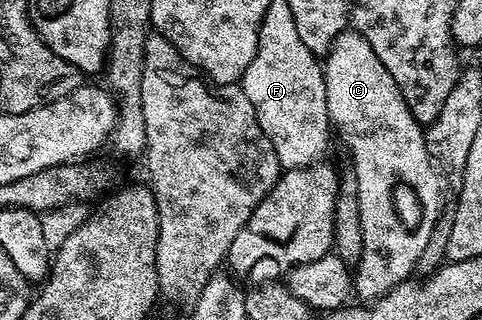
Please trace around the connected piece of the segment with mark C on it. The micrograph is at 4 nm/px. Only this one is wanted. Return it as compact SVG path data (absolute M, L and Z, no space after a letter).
M351 31L339 33L323 58L322 68L328 119L348 144L352 152L350 161L358 177L364 251L354 271L354 293L361 302L371 303L387 297L397 285L405 284L412 272L417 272L422 251L426 251L426 243L430 243L430 231L434 231L434 223L438 223L438 215L444 210L444 193L426 151L425 130L414 119L398 83L394 83L390 71L382 67L382 59L374 55L374 47L370 47L366 38Z

